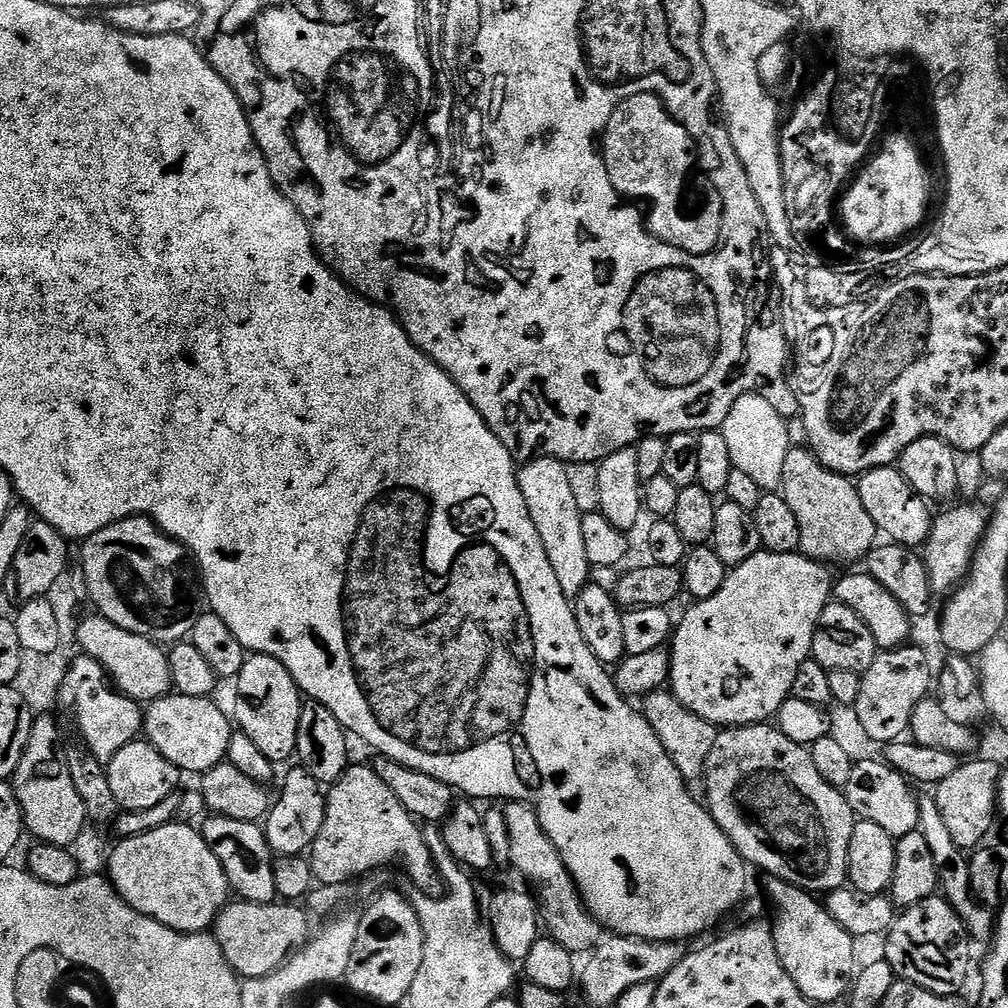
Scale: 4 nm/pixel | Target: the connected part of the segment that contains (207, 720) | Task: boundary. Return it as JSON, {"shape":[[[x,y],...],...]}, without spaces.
{"shape":[[[169,694],[147,705],[144,712],[143,735],[148,743],[174,765],[181,773],[203,774],[214,766],[225,763],[228,746],[234,733],[234,724],[215,704],[215,699],[203,696],[190,698],[179,694]]]}

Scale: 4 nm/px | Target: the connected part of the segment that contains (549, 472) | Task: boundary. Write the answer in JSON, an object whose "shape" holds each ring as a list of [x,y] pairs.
{"shape":[[[549,456],[536,457],[527,461],[518,471],[519,490],[526,501],[530,520],[542,539],[546,558],[553,567],[558,586],[567,598],[574,600],[578,593],[589,583],[591,567],[582,544],[582,514],[575,505],[571,487],[567,482],[563,461],[550,459]]]}

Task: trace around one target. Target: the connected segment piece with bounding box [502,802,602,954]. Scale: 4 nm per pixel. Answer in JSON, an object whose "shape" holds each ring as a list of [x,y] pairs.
{"shape":[[[508,802],[503,805],[502,811],[510,840],[511,867],[516,867],[540,891],[538,915],[547,939],[558,942],[558,946],[573,954],[584,954],[595,948],[601,939],[602,929],[584,907],[574,878],[566,870],[562,858],[556,853],[556,847],[542,830],[532,808],[528,804]]]}

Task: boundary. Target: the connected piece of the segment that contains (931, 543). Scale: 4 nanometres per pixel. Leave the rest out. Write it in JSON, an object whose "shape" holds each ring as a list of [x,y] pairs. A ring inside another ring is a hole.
{"shape":[[[972,504],[948,506],[944,513],[937,515],[932,522],[932,529],[928,540],[922,545],[924,566],[928,571],[928,578],[933,593],[944,598],[956,591],[968,575],[972,566],[972,558],[980,546],[980,539],[984,536],[986,527],[986,512],[983,507]],[[956,507],[957,508],[952,508]]]}

